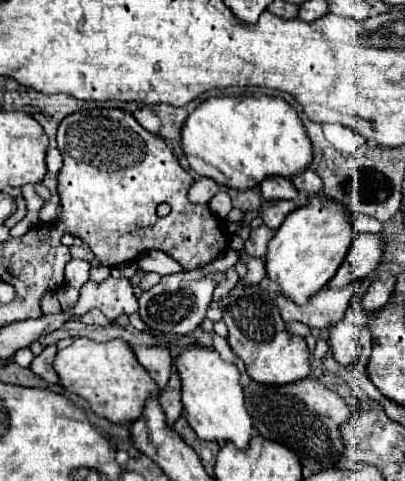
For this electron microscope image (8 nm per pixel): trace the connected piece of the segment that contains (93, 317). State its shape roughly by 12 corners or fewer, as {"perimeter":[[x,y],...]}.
{"perimeter":[[92,309],[80,321],[92,325],[108,325],[102,311]]}

